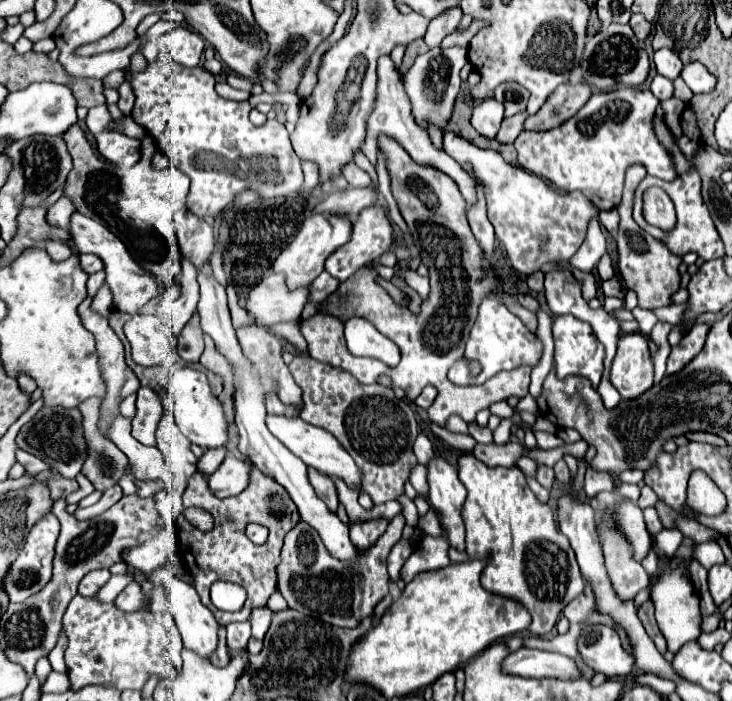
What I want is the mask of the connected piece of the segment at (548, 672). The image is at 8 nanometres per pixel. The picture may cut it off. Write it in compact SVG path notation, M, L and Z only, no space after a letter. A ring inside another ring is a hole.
M515 650L503 660L503 672L525 678L557 678L557 680L579 680L581 672L575 662L557 652L545 650Z

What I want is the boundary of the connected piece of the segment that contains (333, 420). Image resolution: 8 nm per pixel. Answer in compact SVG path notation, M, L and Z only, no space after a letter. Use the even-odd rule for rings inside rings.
M297 354L289 364L295 382L303 388L305 406L301 418L319 428L327 428L363 472L363 490L371 496L373 504L383 504L405 494L405 482L417 466L413 442L419 434L413 406L399 400L393 390L379 384L359 384L349 372L327 366L311 356Z

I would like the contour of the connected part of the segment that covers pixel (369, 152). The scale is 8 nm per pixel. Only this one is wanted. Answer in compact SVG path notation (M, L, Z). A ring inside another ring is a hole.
M381 56L379 58L379 64L377 64L377 94L375 94L375 110L373 114L369 116L369 122L367 122L367 140L363 144L363 154L368 158L373 166L377 166L377 132L383 132L387 136L393 136L409 154L415 162L419 164L431 164L435 168L439 168L441 172L445 172L447 176L451 176L463 198L467 200L467 204L473 204L475 202L475 182L467 176L467 172L451 158L447 156L443 150L437 150L431 140L429 140L429 134L425 130L421 130L415 120L413 120L413 114L411 114L411 104L407 102L407 94L403 90L403 84L401 84L401 74L397 70L397 66L393 64L391 56Z

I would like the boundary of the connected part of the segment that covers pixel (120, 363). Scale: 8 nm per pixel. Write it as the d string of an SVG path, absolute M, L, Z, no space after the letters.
M87 296L87 298L79 304L77 312L79 312L79 318L81 318L83 326L85 326L87 330L91 330L91 334L93 334L95 340L97 340L97 350L99 350L101 366L103 366L103 380L105 380L105 384L107 384L107 400L105 400L105 404L103 404L103 416L107 416L107 420L109 420L111 416L115 416L115 412L119 412L121 400L139 388L139 380L137 380L137 376L133 374L133 370L125 364L125 354L123 354L123 344L121 344L121 340L119 340L117 334L111 330L107 318L103 318L103 316L99 316L97 312L91 310L91 300L93 300L93 298Z

